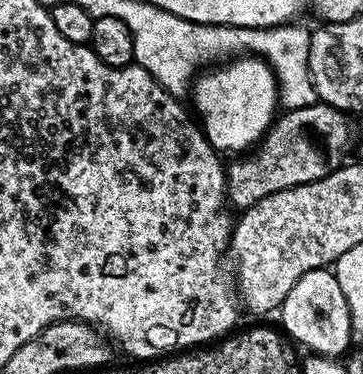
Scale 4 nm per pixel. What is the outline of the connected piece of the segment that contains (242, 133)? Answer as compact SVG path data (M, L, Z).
M251 55L231 58L203 71L192 85L193 96L195 108L193 111L200 117L200 124L206 133L206 140L222 154L227 154L226 152L242 154L253 149L270 129L270 125L274 123L276 113L280 108L277 76L274 75L265 60Z

